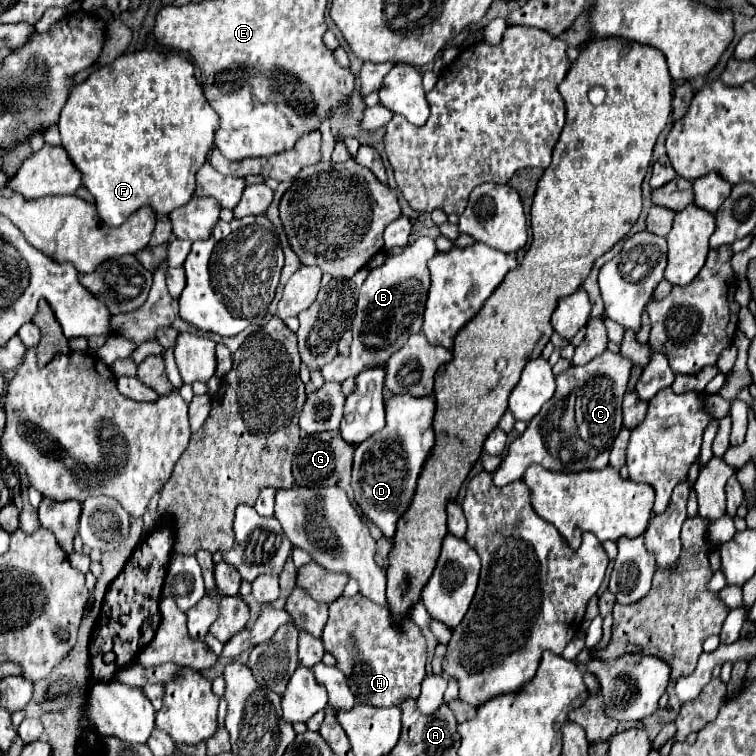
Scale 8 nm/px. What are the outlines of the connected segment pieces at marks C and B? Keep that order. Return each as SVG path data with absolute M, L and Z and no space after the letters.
M604 351L582 367L570 367L556 377L558 389L554 397L544 403L542 411L532 417L526 431L514 439L506 457L492 473L496 487L518 481L526 467L542 465L548 471L584 471L604 469L612 443L622 429L622 397L630 379L632 363L620 353Z
M420 237L402 253L390 255L382 267L370 271L356 303L356 317L352 321L354 341L350 355L336 355L320 371L328 383L344 383L348 377L356 377L370 365L384 365L410 335L420 331L424 315L422 301L426 301L430 287L430 273L426 265L436 253L434 241L430 237Z

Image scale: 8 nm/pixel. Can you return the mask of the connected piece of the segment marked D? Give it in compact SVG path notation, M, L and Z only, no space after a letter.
M392 395L386 401L386 427L356 447L352 471L354 497L364 515L380 527L386 539L392 539L396 521L410 505L416 479L434 445L432 415L434 397Z

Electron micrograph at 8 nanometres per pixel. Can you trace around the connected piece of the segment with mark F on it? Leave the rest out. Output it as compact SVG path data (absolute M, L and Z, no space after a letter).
M138 51L138 53L124 53L124 55L120 55L112 65L94 71L84 83L76 85L70 91L66 105L62 107L58 127L60 127L60 135L62 135L62 147L68 151L70 159L80 169L80 173L82 173L82 185L92 193L92 197L96 201L96 211L98 211L102 223L106 223L108 227L120 227L134 211L138 211L144 205L152 207L158 217L166 217L174 209L184 207L192 199L194 187L196 187L196 173L206 163L208 153L214 149L214 135L216 135L218 123L220 123L220 117L206 103L206 99L202 95L202 87L198 85L196 77L194 77L194 65L184 55L180 55L180 53L164 55L160 51Z

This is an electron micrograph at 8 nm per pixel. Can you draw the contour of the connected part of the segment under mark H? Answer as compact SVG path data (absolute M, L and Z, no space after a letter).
M362 595L340 597L330 605L330 617L322 633L322 641L328 653L334 655L336 667L346 675L350 691L354 693L358 703L370 707L398 707L404 699L418 699L420 683L424 679L426 665L426 643L420 629L412 623L412 619L402 621L402 629L394 629L390 625L388 605L380 607Z

